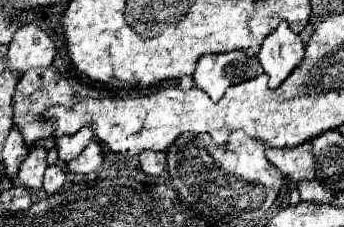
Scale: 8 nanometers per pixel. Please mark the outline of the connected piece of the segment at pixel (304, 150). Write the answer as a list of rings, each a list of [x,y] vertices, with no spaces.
[[[310,142],[296,148],[266,148],[266,156],[292,182],[314,178],[314,156]]]

